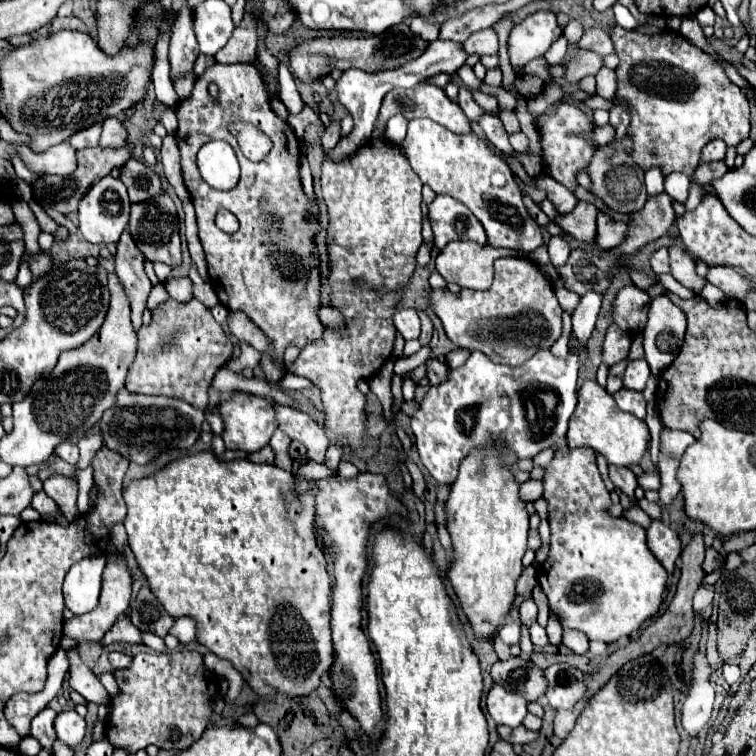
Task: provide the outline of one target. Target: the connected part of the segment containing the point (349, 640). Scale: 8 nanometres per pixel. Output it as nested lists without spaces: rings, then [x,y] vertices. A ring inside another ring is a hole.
[[[358,474],[352,480],[342,480],[340,476],[324,478],[308,482],[298,476],[298,490],[306,490],[316,484],[320,490],[316,494],[316,520],[314,526],[318,534],[324,538],[326,552],[334,560],[334,576],[336,586],[332,592],[332,642],[334,652],[338,654],[332,664],[332,680],[334,680],[334,696],[344,700],[348,712],[360,722],[366,734],[372,734],[382,720],[382,700],[378,688],[378,672],[376,660],[368,646],[368,640],[360,628],[360,610],[362,610],[362,592],[360,582],[366,570],[366,540],[372,522],[386,518],[392,512],[404,514],[406,508],[390,494],[388,482],[382,474]]]

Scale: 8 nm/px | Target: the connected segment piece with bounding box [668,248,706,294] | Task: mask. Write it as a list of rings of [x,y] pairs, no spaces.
[[[670,248],[668,252],[672,256],[672,276],[680,284],[684,284],[686,288],[690,288],[690,290],[694,290],[698,294],[702,290],[702,286],[706,284],[706,280],[702,280],[696,274],[696,270],[694,270],[696,264],[694,264],[692,256],[688,256],[682,248]]]

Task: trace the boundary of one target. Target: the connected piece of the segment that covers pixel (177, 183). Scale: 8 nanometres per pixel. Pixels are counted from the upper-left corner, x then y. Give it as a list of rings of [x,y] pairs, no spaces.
[[[168,134],[164,138],[164,144],[162,144],[162,164],[164,164],[166,180],[172,184],[172,188],[178,194],[178,198],[180,200],[188,198],[188,190],[184,188],[184,182],[182,182],[182,176],[180,176],[180,154],[178,154],[178,146],[176,146],[176,140],[174,140],[172,134]]]

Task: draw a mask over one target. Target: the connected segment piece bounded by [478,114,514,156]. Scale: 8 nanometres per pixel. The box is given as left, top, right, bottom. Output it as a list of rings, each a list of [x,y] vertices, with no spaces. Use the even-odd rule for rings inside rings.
[[[482,114],[480,120],[478,120],[478,124],[480,124],[480,128],[486,132],[488,140],[490,140],[496,148],[500,148],[500,150],[502,150],[504,154],[508,154],[508,156],[514,156],[514,150],[512,150],[512,146],[510,146],[510,142],[508,142],[508,132],[504,130],[504,126],[502,126],[502,122],[500,122],[498,116]]]

